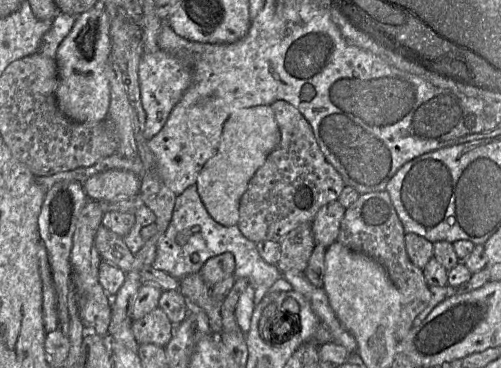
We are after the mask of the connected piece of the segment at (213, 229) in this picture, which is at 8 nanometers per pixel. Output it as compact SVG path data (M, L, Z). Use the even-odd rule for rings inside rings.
M196 184L178 195L169 223L157 243L157 251L152 266L180 280L183 277L199 273L205 262L211 257L229 252L235 258L235 278L246 278L255 290L255 307L269 293L271 286L281 278L277 265L268 264L260 256L256 243L247 239L237 225L223 226L217 223L207 212Z

